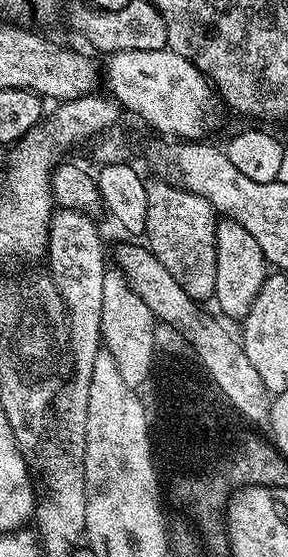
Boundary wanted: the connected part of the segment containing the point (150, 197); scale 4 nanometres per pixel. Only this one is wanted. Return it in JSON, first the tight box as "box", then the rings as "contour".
{"box":[143,176,219,300],"contour":[[[153,176],[153,179],[150,177],[146,181],[145,191],[147,192],[147,224],[145,225],[143,238],[147,243],[148,250],[158,258],[159,262],[163,264],[163,267],[167,268],[171,276],[179,282],[179,287],[187,292],[187,296],[196,300],[202,300],[202,298],[207,298],[207,300],[212,299],[215,292],[215,264],[217,263],[215,260],[215,232],[217,231],[217,223],[219,221],[217,211],[214,210],[210,202],[203,200],[203,196],[195,196],[195,192],[187,192],[182,186],[175,186],[172,182],[160,176]]]}

